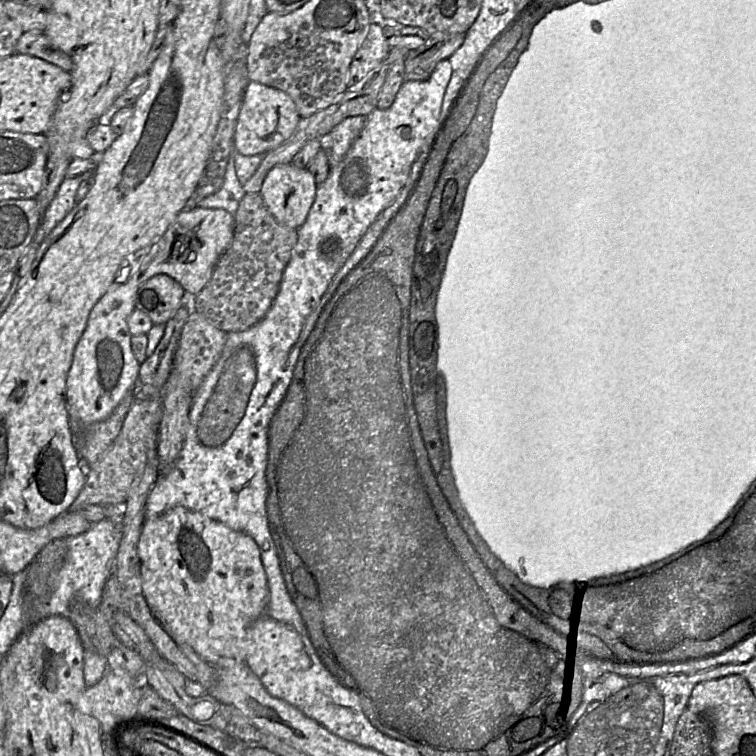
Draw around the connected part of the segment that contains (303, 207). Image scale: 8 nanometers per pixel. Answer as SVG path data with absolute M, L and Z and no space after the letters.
M289 162L276 165L268 172L259 194L280 224L298 229L305 221L313 204L316 189L315 177L308 168L298 168Z

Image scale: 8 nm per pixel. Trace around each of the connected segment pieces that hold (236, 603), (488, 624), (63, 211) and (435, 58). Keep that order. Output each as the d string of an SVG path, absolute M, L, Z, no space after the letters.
M178 506L145 520L137 553L144 597L168 634L177 643L190 646L200 658L216 668L242 662L248 666L247 650L252 643L252 626L268 602L267 576L255 540L200 512Z
M396 234L393 239L388 237L385 239L378 239L371 251L363 258L359 267L366 269L363 275L355 282L353 287L338 301L334 310L332 311L329 318L334 317L331 326L328 326L328 321L324 328L324 331L314 347L312 353L309 355L305 362L304 367L304 378L303 384L306 395L306 407L305 415L302 423L298 427L295 435L291 438L289 444L285 448L281 455L279 466L278 466L278 484L279 484L279 495L280 504L284 523L288 535L297 550L298 554L302 558L304 564L311 571L315 577L318 585L318 591L320 595L320 601L322 605L322 618L325 636L332 648L332 651L337 661L347 670L357 682L358 690L360 693L366 694L375 704L382 717L390 721L396 730L407 735L416 741L422 743L428 743L430 745L439 748L449 748L456 750L477 750L484 747L490 741L500 736L502 733L511 728L516 724L524 712L538 699L546 688L549 679L549 667L543 657L543 649L535 642L529 640L523 635L502 627L494 619L493 613L489 609L488 603L484 600L478 586L475 581L464 567L462 561L456 554L449 540L447 539L445 532L436 516L434 508L431 504L429 496L421 482L414 452L411 445L410 430L407 423L406 405L405 405L405 394L401 382L401 375L398 365L398 349L399 349L399 334L402 325L402 319L404 315L408 315L408 308L411 297L411 284L413 278L413 262L415 257L415 243L417 234Z
M83 174L67 177L60 185L55 198L42 215L40 227L46 236L77 204L77 191Z
M434 33L405 59L403 82L427 80L436 65L448 59L463 43L465 34Z

